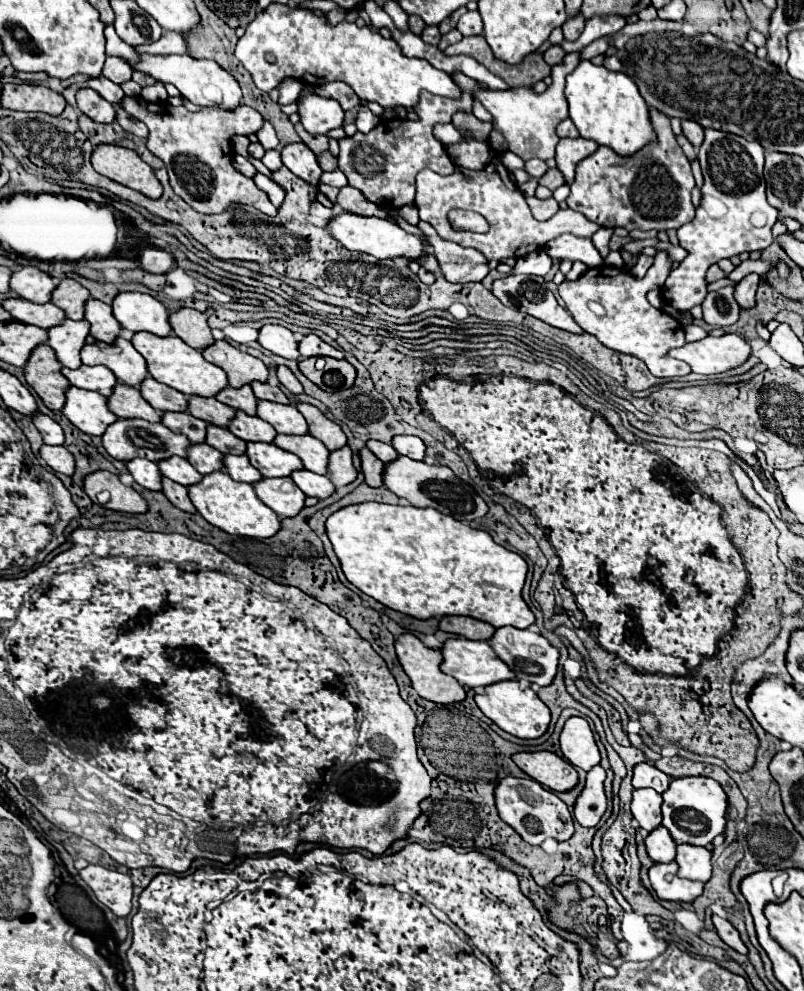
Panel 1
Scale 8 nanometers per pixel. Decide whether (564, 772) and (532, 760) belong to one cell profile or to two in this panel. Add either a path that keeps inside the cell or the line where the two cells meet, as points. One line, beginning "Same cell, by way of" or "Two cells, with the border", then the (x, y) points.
Same cell, by way of (548, 771)

